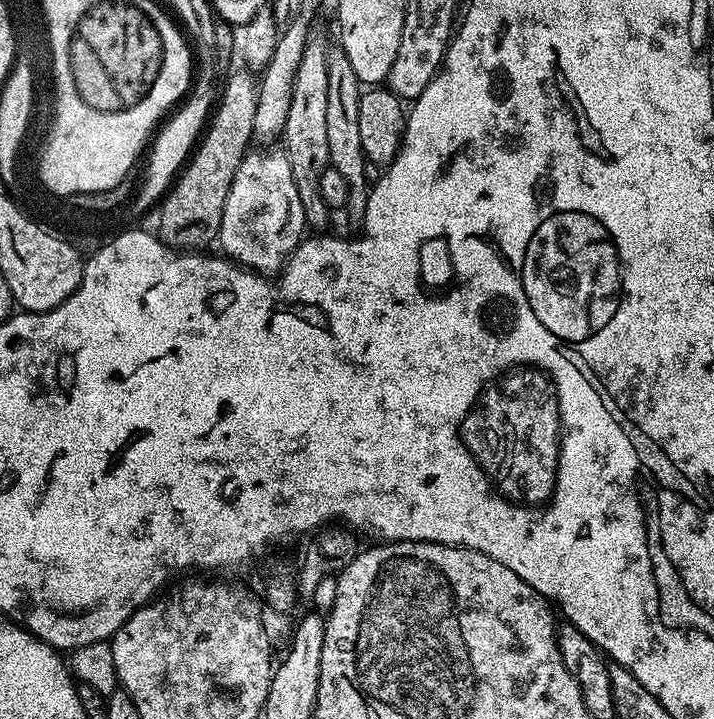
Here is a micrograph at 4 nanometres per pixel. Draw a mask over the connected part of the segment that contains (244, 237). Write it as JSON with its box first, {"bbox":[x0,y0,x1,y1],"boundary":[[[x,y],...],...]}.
{"bbox":[218,150,304,274],"boundary":[[[279,150],[269,156],[245,155],[236,172],[226,198],[218,243],[230,260],[245,269],[260,274],[281,271],[303,237],[304,206],[299,201],[291,166],[287,155]]]}

